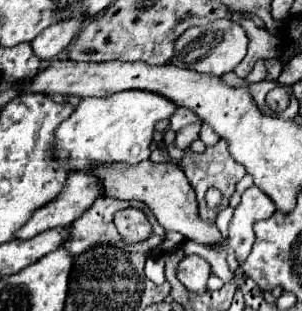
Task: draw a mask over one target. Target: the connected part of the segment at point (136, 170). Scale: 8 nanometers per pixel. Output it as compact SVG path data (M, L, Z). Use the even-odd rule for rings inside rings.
M151 159L129 165L129 163L107 163L101 167L93 167L93 173L103 179L105 195L115 197L115 199L137 199L143 201L153 213L155 219L169 231L183 233L185 239L205 243L205 245L215 245L221 243L221 233L213 223L205 223L199 219L197 213L197 201L195 193L189 187L189 181L185 173L175 165L175 163L153 163Z

